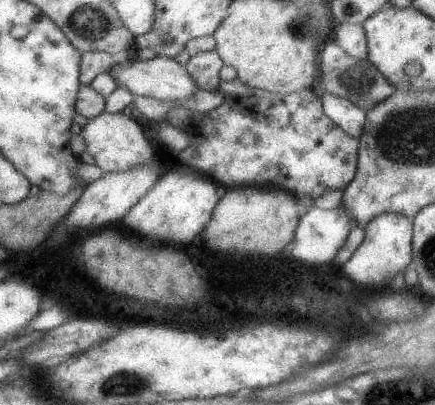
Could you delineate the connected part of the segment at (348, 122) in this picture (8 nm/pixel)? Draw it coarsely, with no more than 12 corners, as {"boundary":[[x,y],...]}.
{"boundary":[[325,92],[323,113],[353,139],[366,112],[347,98]]}

